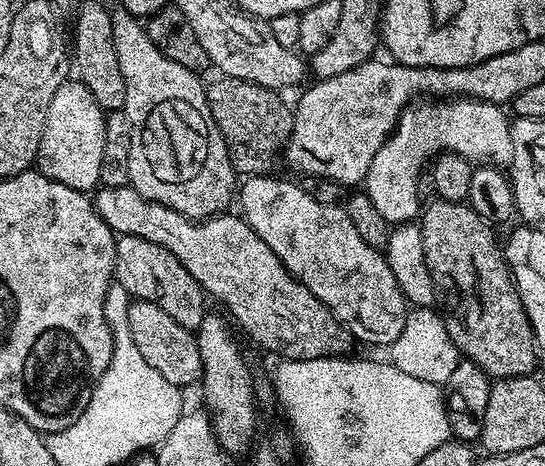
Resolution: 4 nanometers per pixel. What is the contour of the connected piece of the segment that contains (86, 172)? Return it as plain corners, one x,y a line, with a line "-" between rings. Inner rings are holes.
82,80
63,82
53,95
53,100
49,100
49,112
45,116
45,128
37,159
39,173
74,190
94,191
100,185
106,123
105,112

